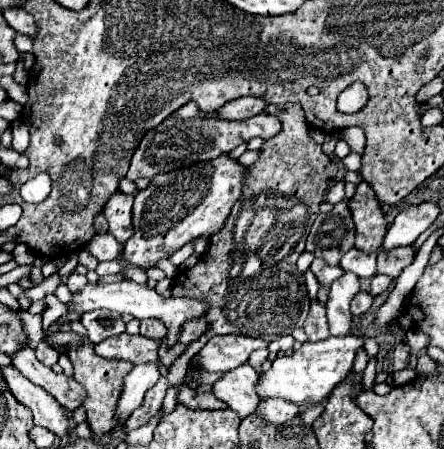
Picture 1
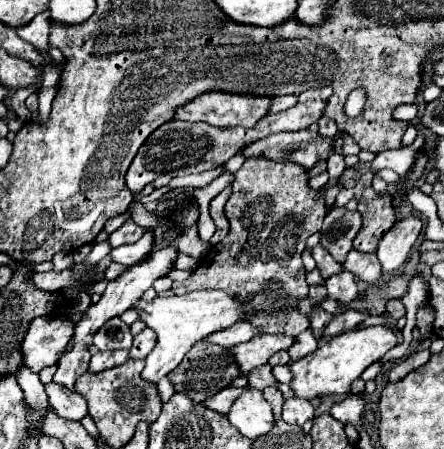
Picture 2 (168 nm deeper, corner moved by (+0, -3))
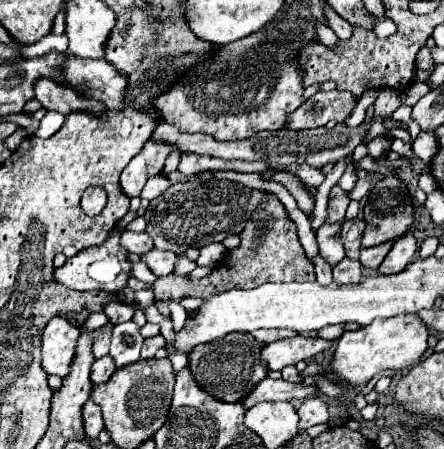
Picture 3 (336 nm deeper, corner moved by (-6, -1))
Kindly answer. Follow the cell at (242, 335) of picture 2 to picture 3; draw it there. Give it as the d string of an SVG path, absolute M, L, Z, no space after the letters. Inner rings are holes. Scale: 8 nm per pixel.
M257 329L253 331L253 339L257 339L259 343L271 343L271 341L277 341L277 339L285 339L285 337L293 337L297 333L289 331L289 329Z

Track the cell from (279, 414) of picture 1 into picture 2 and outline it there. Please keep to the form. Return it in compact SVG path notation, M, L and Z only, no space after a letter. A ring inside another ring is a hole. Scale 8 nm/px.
M287 399L283 405L283 421L303 425L315 417L315 405L307 399Z

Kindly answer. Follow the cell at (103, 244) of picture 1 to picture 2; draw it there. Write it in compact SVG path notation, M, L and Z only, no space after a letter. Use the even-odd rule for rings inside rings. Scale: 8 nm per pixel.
M145 231L143 237L137 241L137 243L131 243L131 245L121 245L117 249L111 249L111 257L113 261L117 263L123 263L127 267L133 267L137 263L143 263L153 251L153 239L151 239L151 233Z

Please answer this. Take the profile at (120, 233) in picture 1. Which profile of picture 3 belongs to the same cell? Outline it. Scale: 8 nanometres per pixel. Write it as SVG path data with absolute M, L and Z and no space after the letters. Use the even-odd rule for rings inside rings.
M125 229L121 233L119 243L129 253L137 253L137 255L145 253L147 249L153 249L153 241L151 241L151 237L147 233L135 233L135 231L129 231L129 229Z

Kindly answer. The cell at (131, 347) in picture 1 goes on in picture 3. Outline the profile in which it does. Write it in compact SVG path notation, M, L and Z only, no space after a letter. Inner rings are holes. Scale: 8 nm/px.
M105 355L105 357L101 357L101 359L95 359L95 363L93 363L93 369L91 369L91 381L97 385L97 383L105 383L111 375L113 375L113 371L117 369L117 365L115 365L115 361L109 357L109 355Z

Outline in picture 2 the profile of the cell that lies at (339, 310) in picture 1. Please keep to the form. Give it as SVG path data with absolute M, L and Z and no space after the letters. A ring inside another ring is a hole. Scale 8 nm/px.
M341 271L341 273L333 275L333 277L329 277L325 281L325 285L327 285L329 297L331 299L337 299L343 305L349 303L351 299L355 299L357 293L359 293L357 291L357 283L355 283L355 277L353 277L351 271Z

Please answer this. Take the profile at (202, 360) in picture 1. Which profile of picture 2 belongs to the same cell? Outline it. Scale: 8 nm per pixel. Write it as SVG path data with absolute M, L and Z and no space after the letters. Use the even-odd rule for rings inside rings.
M261 335L247 343L231 347L233 357L237 359L237 365L241 371L251 371L255 367L261 367L269 361L269 357L281 349L289 349L295 343L295 337L289 335Z

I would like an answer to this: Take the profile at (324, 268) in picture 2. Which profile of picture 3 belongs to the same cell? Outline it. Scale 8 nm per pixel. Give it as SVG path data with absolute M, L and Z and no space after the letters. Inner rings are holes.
M323 223L319 227L319 235L317 235L317 241L319 241L319 255L331 265L335 267L343 257L345 257L345 249L341 245L341 239L339 239L339 225L341 223Z

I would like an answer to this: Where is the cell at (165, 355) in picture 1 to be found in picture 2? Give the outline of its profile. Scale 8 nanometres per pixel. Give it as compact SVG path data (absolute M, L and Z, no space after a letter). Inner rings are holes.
M199 341L191 347L189 355L185 355L181 365L177 369L173 369L167 377L171 379L175 391L187 395L193 401L205 401L207 397L213 397L217 391L229 387L231 381L235 381L241 375L243 373L237 367L237 361L233 359L233 355L229 355L229 349L209 343L209 341Z

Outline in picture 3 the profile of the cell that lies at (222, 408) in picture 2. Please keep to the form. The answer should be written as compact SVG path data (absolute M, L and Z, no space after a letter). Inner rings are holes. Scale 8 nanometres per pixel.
M265 377L263 381L259 381L253 391L243 397L239 401L239 405L243 405L245 409L249 409L251 405L259 403L259 401L289 401L289 399L307 399L315 393L315 385L305 387L299 383L289 383L283 379L269 379Z

